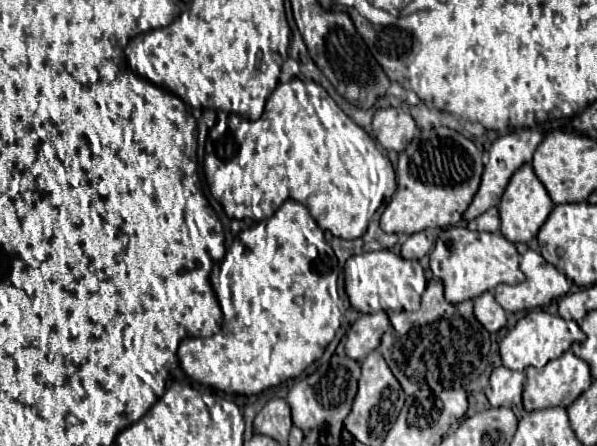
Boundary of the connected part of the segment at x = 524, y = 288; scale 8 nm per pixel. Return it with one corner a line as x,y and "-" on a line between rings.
531,248
521,258
521,270
525,280
519,286
499,284
495,288
495,300
509,312
547,306
551,300
565,296
571,288
567,276

